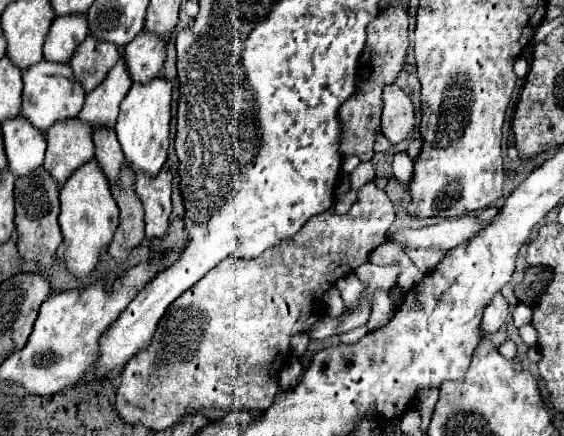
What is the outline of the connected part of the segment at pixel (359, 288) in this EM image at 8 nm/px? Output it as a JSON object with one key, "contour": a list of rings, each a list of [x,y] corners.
{"contour":[[[348,273],[342,279],[338,279],[336,287],[344,299],[346,309],[356,309],[356,305],[360,303],[360,297],[366,291],[366,285],[362,281],[358,281],[358,277],[354,273]]]}

